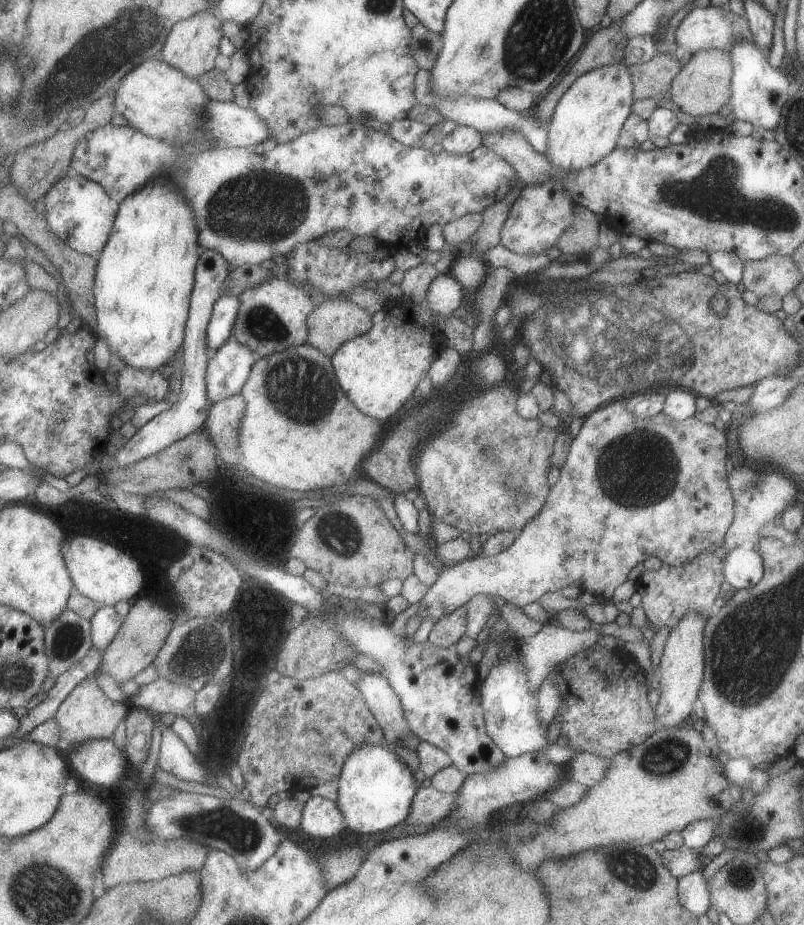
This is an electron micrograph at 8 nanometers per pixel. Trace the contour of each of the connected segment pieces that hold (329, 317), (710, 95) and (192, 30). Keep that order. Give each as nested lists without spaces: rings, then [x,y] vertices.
[[[347,299],[319,302],[308,321],[308,342],[333,358],[343,344],[371,330],[372,316],[361,305]]]
[[[705,49],[691,53],[691,57],[681,67],[677,76],[670,84],[671,100],[678,109],[690,114],[700,116],[704,121],[713,113],[719,113],[719,108],[729,102],[730,76],[732,75],[732,62],[727,51],[721,49]]]
[[[211,11],[197,13],[174,26],[163,47],[162,58],[187,76],[196,79],[217,66],[220,42],[223,37],[223,19],[219,14],[216,15]]]

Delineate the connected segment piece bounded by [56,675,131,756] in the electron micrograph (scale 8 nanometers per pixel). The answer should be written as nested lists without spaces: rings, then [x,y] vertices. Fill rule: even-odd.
[[[97,675],[87,677],[69,694],[69,698],[63,702],[56,716],[61,739],[68,741],[68,746],[62,753],[67,756],[73,747],[82,745],[82,742],[91,739],[113,738],[114,732],[121,721],[127,718],[130,709],[131,707],[127,702],[113,701],[107,697],[103,688],[97,684]]]

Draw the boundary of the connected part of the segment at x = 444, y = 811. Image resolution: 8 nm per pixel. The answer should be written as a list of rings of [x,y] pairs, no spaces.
[[[421,787],[414,798],[411,812],[406,818],[411,826],[431,826],[446,816],[456,807],[458,793],[444,793],[435,787]]]

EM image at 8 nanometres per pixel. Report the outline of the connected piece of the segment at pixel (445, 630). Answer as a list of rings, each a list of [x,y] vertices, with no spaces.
[[[460,606],[454,613],[437,620],[431,642],[444,649],[453,648],[467,634],[468,624],[468,606]]]

